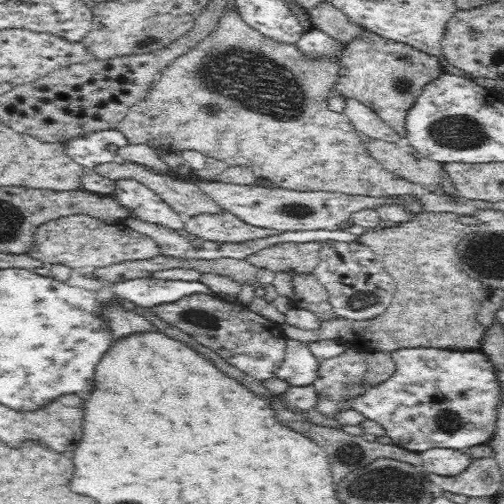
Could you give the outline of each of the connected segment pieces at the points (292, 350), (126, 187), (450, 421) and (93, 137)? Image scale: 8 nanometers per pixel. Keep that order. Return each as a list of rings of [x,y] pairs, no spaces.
[[[303,342],[288,343],[288,353],[277,369],[276,377],[290,383],[291,386],[313,386],[318,378],[320,361],[310,347]]]
[[[133,181],[118,182],[118,191],[114,194],[117,200],[132,208],[134,217],[140,217],[148,222],[170,226],[179,229],[183,227],[183,217],[178,216],[170,207],[166,207],[150,190],[144,189]]]
[[[410,348],[390,354],[393,360],[392,374],[360,394],[344,399],[343,408],[353,410],[366,420],[375,422],[390,444],[410,453],[447,448],[461,450],[469,446],[487,443],[495,427],[494,405],[498,396],[491,374],[491,366],[478,350],[454,351],[438,348]]]
[[[113,128],[92,131],[61,142],[63,153],[74,162],[87,168],[87,170],[90,170],[92,166],[96,166],[98,163],[113,160],[116,153],[110,150],[110,144],[119,148],[127,145],[124,136]]]

